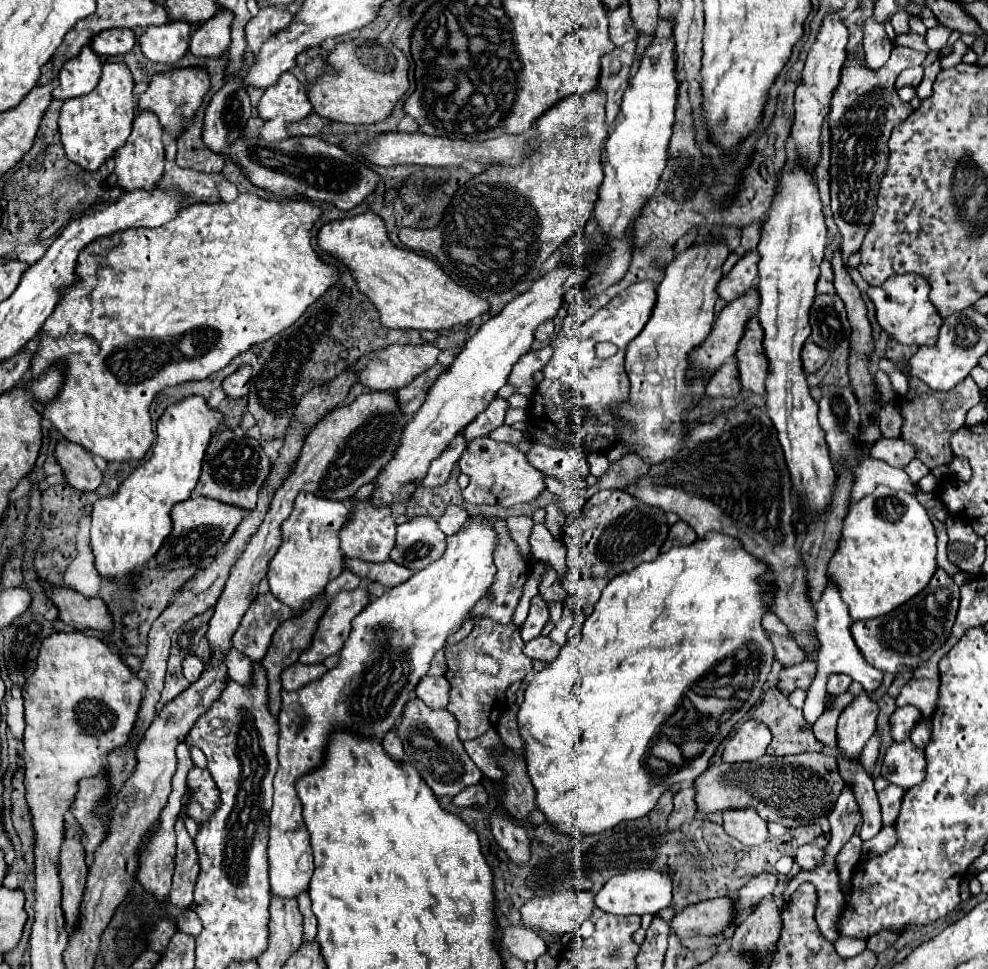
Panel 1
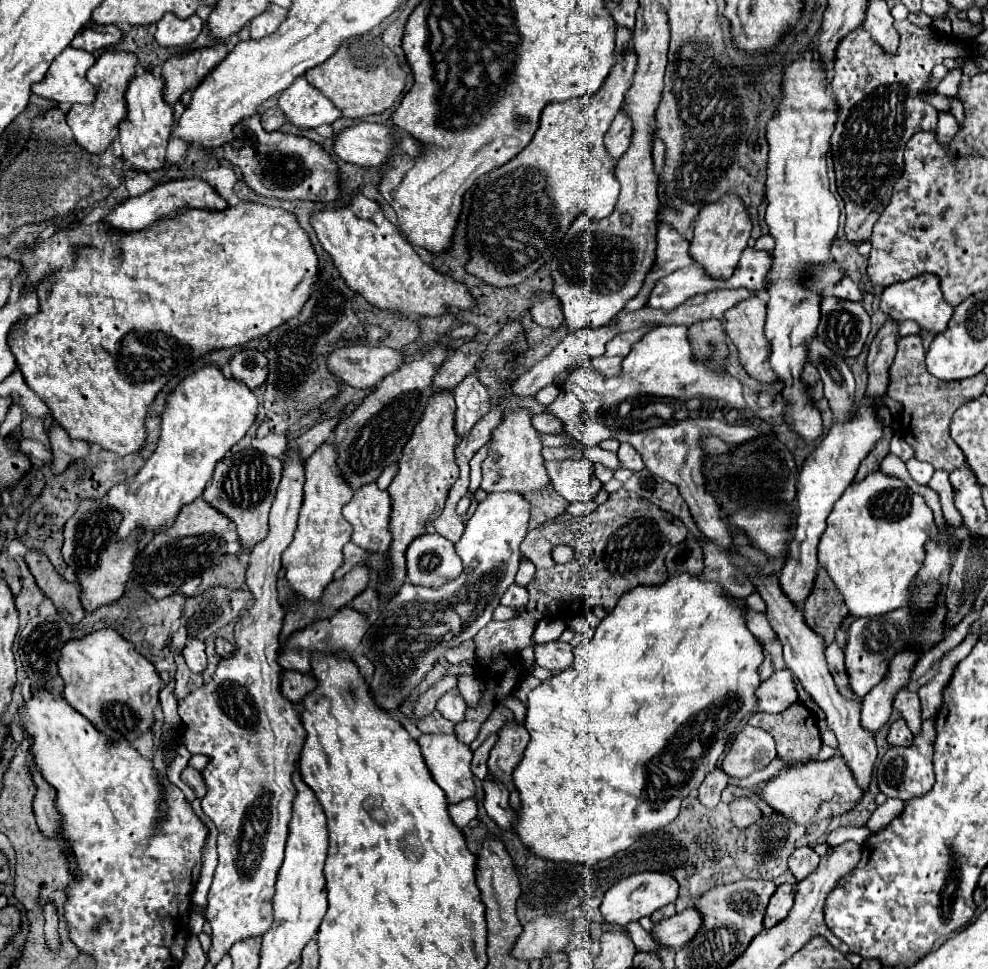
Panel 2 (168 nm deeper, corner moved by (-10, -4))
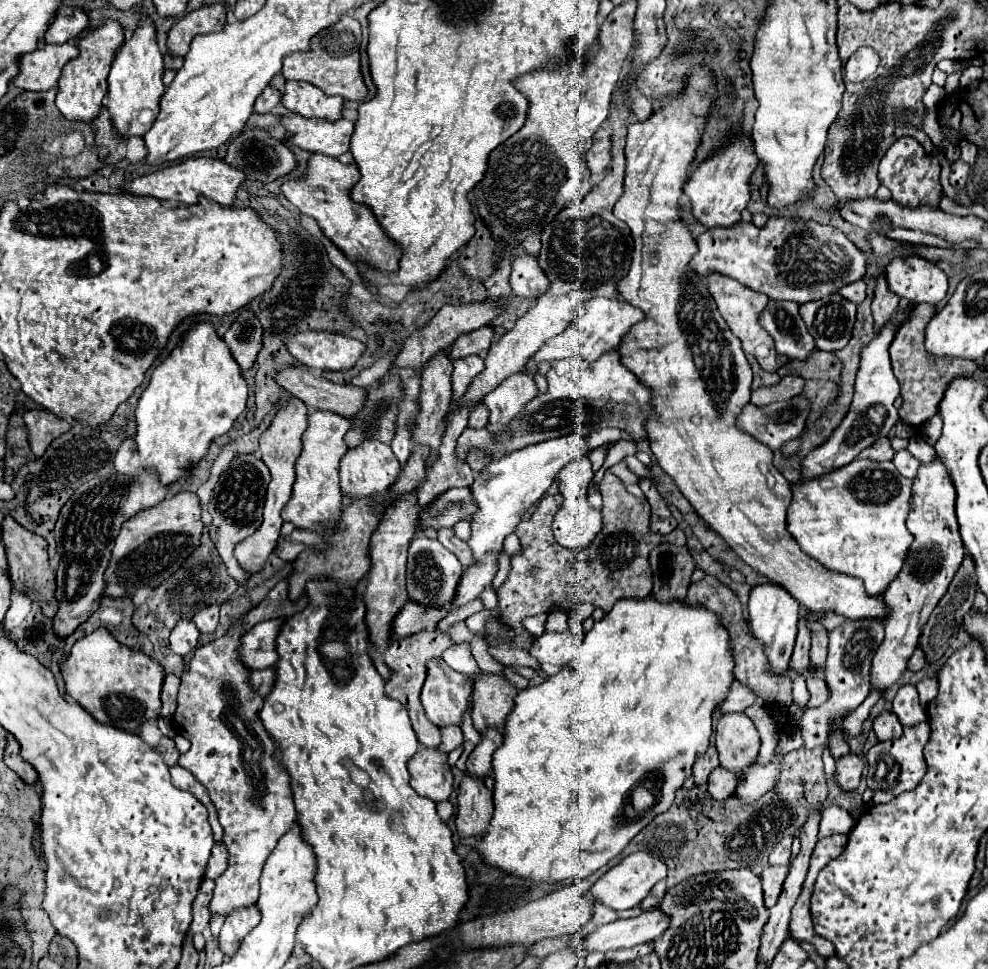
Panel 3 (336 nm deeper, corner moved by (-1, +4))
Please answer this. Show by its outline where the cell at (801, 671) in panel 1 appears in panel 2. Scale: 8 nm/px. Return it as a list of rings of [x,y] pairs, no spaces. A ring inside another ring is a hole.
[[[789,668],[773,672],[773,676],[757,688],[757,712],[783,712],[787,706],[799,702],[797,682]]]

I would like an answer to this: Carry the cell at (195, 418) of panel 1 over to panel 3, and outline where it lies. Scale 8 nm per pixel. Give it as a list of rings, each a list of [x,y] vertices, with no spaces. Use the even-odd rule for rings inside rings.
[[[198,322],[198,326],[192,326],[182,342],[154,368],[136,406],[138,432],[134,438],[128,436],[122,448],[118,448],[113,460],[115,470],[134,478],[142,470],[154,466],[162,484],[186,482],[190,468],[206,456],[210,442],[226,434],[244,412],[246,398],[248,386],[230,348],[210,322]]]

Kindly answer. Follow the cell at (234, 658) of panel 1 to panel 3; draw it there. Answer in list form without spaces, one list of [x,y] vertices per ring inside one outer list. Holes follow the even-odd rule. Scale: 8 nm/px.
[[[214,604],[210,608],[202,608],[200,612],[194,614],[192,620],[196,622],[196,626],[198,626],[198,630],[202,634],[208,634],[208,632],[216,630],[216,626],[218,626],[218,610],[220,610],[220,606]]]

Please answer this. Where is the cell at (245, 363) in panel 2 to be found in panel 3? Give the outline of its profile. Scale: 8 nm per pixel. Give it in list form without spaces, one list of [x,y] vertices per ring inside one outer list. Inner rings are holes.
[[[250,308],[238,310],[236,320],[224,334],[224,342],[230,346],[230,352],[234,354],[234,360],[240,364],[240,368],[248,370],[262,348],[262,326],[258,316]]]

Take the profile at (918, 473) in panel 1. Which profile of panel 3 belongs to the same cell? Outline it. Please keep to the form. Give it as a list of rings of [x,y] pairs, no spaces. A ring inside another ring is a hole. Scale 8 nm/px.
[[[908,450],[896,452],[894,458],[892,458],[892,462],[894,462],[894,466],[900,470],[900,474],[906,476],[906,478],[910,478],[910,480],[914,480],[914,476],[918,474],[920,460],[916,460]]]

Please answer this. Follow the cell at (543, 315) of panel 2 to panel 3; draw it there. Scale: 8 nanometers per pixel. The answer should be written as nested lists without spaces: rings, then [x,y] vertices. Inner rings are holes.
[[[522,254],[512,262],[510,286],[514,296],[532,300],[536,300],[548,288],[548,278],[542,272],[534,254]]]

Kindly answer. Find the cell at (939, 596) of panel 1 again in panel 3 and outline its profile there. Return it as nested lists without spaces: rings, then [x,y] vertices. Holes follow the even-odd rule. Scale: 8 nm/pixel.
[[[846,620],[840,628],[830,632],[828,640],[828,658],[826,658],[826,672],[824,680],[828,686],[828,700],[814,710],[804,712],[802,716],[802,736],[804,736],[804,746],[814,748],[820,746],[828,740],[832,724],[840,724],[852,710],[856,710],[866,696],[870,694],[870,668],[872,668],[872,658],[882,644],[884,636],[884,626],[878,620]]]

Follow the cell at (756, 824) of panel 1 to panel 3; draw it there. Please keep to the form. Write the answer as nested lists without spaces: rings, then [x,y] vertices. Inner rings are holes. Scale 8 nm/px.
[[[716,768],[708,776],[708,792],[718,802],[724,802],[730,798],[730,792],[734,792],[734,784],[738,784],[738,776],[736,772],[730,772],[726,768]]]

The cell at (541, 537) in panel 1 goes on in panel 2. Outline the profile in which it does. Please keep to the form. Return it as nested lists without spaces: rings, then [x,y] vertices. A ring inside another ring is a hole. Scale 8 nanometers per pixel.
[[[574,502],[570,503],[569,506],[567,506],[567,514],[569,516],[587,516],[591,514],[595,509],[597,508],[597,504],[594,502]]]

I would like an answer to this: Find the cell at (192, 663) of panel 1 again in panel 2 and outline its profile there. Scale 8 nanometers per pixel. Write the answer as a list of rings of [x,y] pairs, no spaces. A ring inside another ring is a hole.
[[[191,640],[185,650],[183,650],[183,658],[187,662],[187,666],[191,668],[191,672],[201,674],[207,668],[207,654],[205,654],[205,644],[201,640]]]

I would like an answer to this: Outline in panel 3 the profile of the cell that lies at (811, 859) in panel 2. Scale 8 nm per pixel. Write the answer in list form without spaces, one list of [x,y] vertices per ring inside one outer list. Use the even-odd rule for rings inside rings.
[[[784,836],[776,846],[774,850],[770,852],[770,866],[784,866],[784,864],[790,864],[790,846],[792,846],[792,836]]]

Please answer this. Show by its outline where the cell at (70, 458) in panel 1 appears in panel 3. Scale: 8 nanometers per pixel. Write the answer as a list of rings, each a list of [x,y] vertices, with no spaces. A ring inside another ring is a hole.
[[[40,408],[26,410],[22,418],[24,418],[26,430],[28,430],[30,450],[36,456],[42,456],[42,452],[50,446],[50,442],[54,438],[58,438],[62,432],[68,432],[68,428],[70,428],[68,422],[64,422],[58,416],[54,416],[52,412],[40,410]]]

